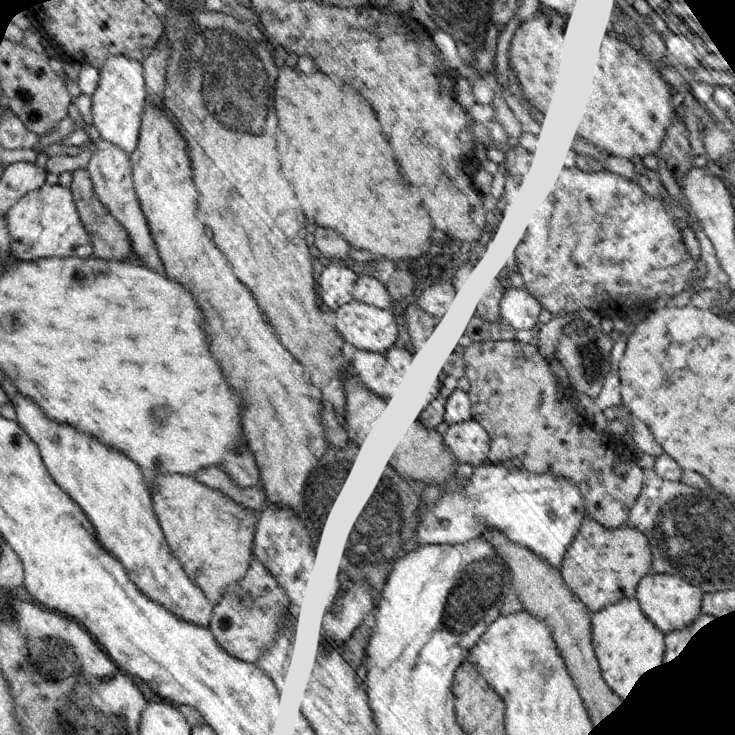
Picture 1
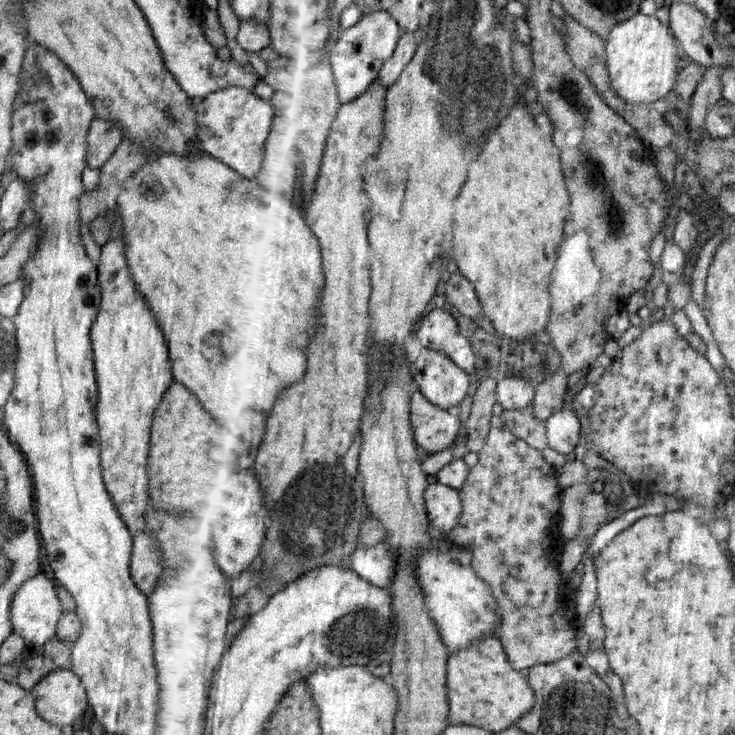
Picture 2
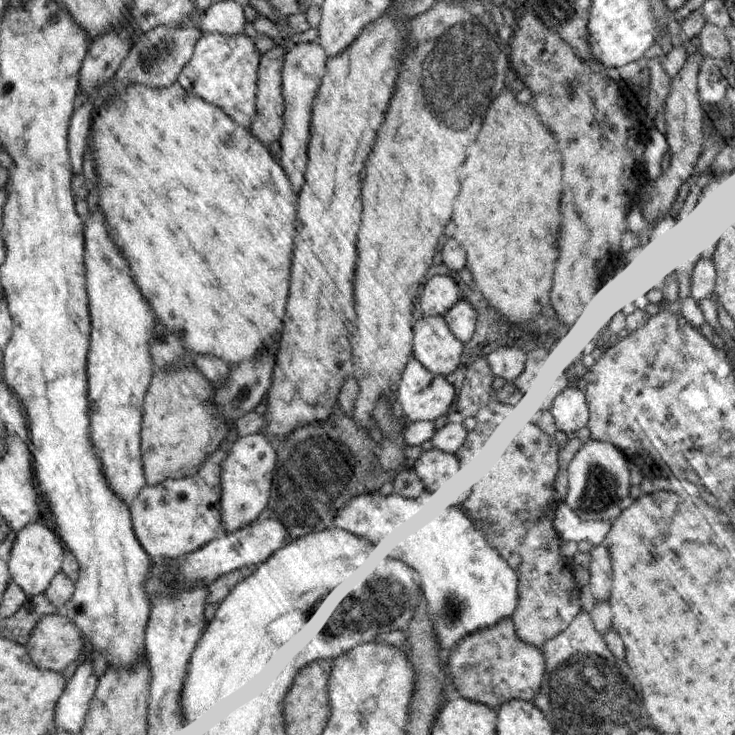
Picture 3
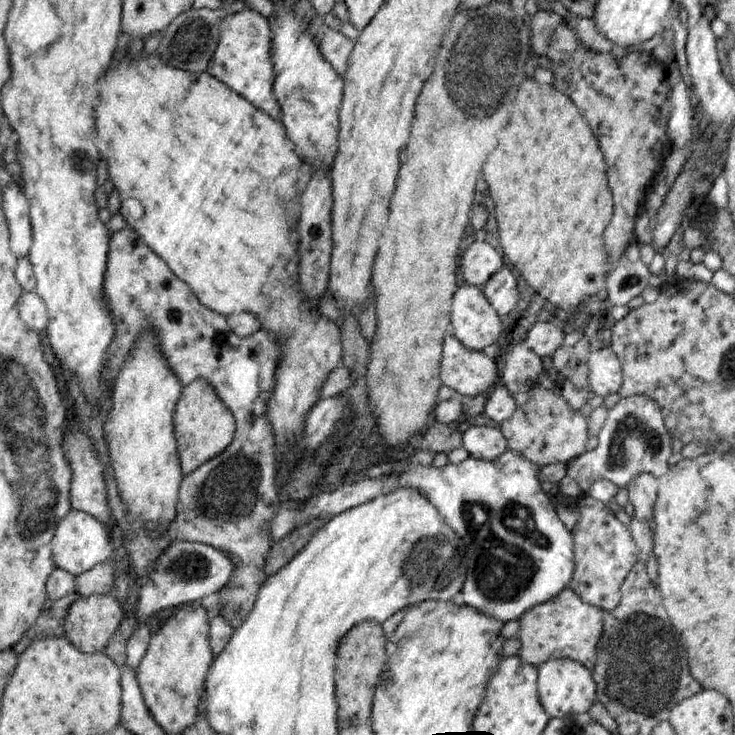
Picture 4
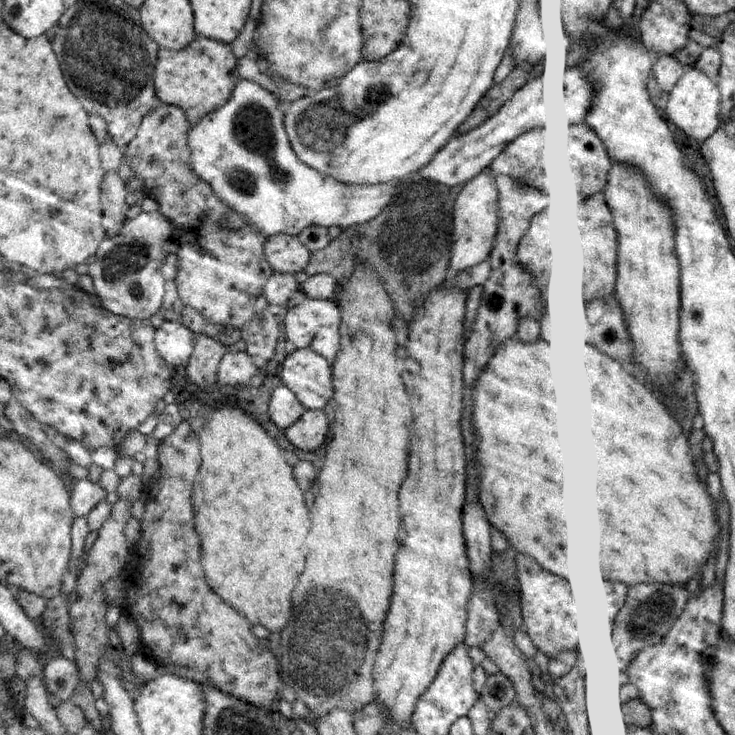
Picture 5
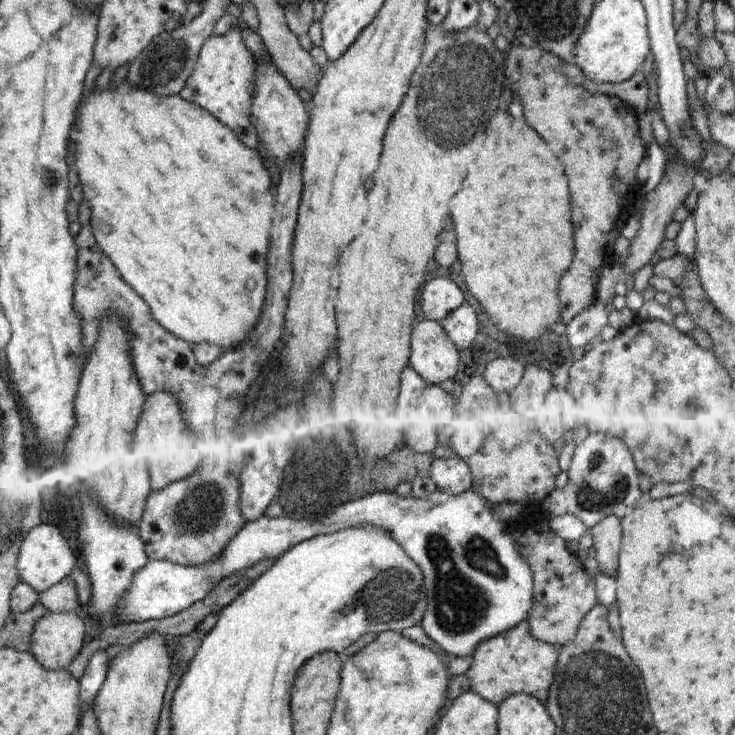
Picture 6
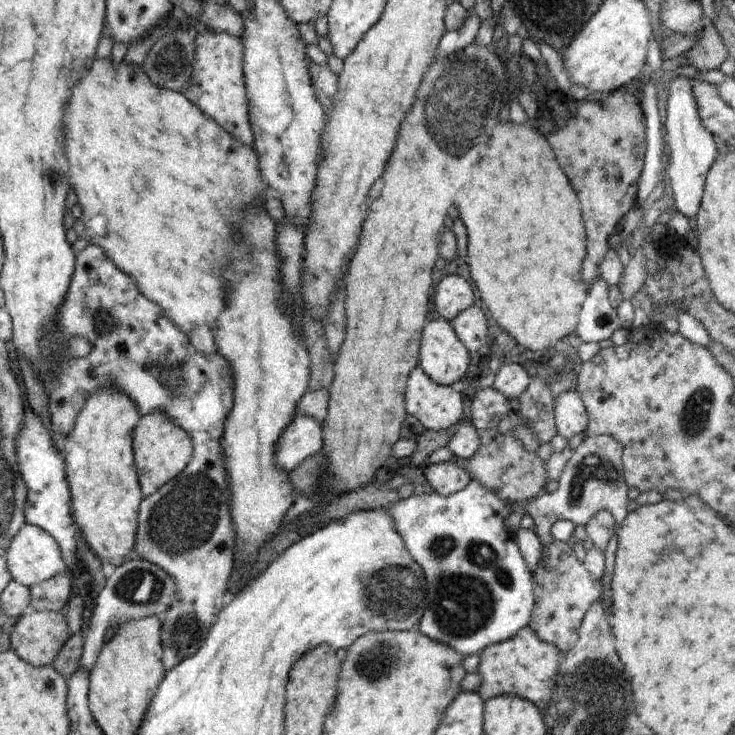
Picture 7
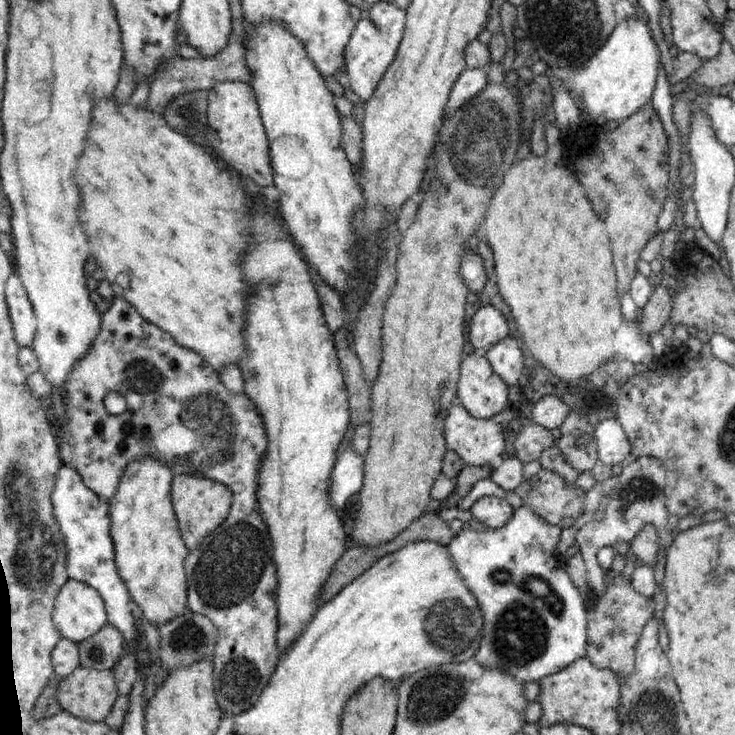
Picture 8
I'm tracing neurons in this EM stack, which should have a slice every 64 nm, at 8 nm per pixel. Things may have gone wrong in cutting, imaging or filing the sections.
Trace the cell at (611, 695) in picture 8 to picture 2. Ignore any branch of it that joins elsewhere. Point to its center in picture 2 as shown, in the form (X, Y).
(485, 690)

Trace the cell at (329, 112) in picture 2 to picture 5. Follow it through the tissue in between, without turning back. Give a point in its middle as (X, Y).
(535, 170)

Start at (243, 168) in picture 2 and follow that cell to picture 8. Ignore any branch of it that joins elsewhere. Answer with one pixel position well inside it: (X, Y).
(235, 131)

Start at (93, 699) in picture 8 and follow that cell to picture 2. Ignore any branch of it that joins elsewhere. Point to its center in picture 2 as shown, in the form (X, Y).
(63, 699)

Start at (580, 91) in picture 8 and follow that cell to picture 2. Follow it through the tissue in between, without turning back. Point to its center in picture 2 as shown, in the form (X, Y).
(642, 55)

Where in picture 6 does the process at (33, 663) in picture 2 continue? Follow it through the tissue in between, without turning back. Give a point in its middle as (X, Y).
(20, 632)

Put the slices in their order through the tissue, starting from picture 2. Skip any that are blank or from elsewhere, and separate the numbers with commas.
2, 1, 3, 5, 6, 4, 7, 8

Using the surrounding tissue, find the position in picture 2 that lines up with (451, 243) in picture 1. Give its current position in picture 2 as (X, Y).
(555, 357)

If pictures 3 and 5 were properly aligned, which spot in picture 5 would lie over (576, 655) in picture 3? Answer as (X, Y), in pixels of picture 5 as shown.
(130, 102)

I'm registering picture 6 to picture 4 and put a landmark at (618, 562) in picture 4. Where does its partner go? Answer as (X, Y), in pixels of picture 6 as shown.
(580, 601)

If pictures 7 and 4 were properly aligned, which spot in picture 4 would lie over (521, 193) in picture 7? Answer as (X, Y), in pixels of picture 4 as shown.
(547, 156)

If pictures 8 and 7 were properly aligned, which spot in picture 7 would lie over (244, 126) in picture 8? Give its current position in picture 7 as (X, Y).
(224, 79)

